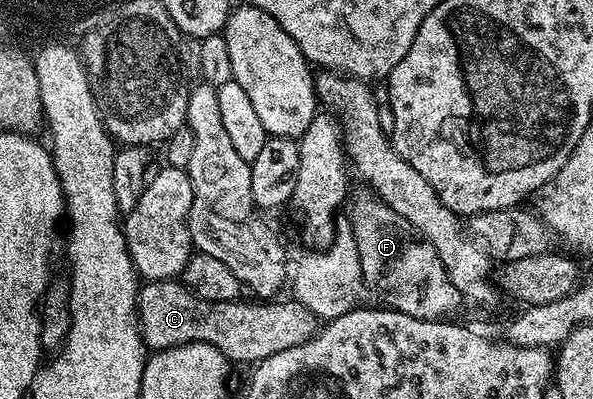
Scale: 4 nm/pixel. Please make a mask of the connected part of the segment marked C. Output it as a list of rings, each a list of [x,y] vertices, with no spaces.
[[[177,279],[151,280],[143,283],[138,289],[138,322],[142,325],[142,341],[150,350],[171,348],[188,342],[208,342],[216,346],[216,350],[220,350],[235,365],[254,366],[259,360],[266,360],[272,354],[280,354],[280,350],[292,350],[292,346],[300,346],[308,342],[320,331],[319,316],[312,310],[308,310],[308,306],[302,305],[293,298],[282,299],[278,298],[273,302],[254,302],[258,304],[246,304],[245,299],[212,302],[200,298],[197,292]]]

